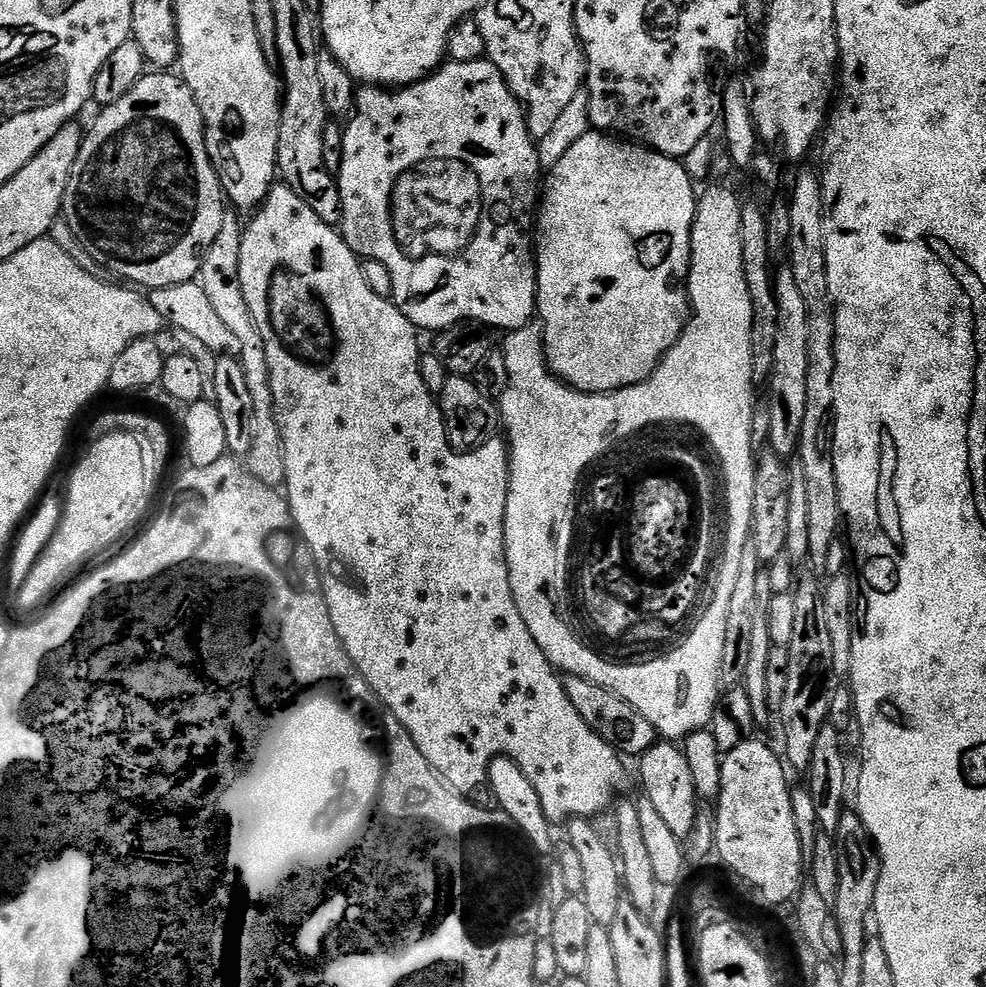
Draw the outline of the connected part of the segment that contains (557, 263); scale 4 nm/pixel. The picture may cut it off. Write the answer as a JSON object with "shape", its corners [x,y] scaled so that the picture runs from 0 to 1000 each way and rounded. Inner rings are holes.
{"shape":[[[597,132],[582,148],[574,152],[569,163],[562,167],[555,175],[554,185],[550,190],[550,202],[546,208],[546,234],[542,239],[542,262],[544,264],[544,314],[546,317],[546,327],[552,331],[552,358],[556,364],[556,371],[563,381],[568,382],[573,389],[579,393],[584,393],[587,397],[625,397],[628,393],[638,393],[644,389],[650,389],[663,374],[673,364],[673,360],[684,352],[688,342],[694,336],[694,331],[698,329],[700,319],[700,309],[698,307],[698,275],[700,274],[700,261],[702,260],[702,230],[706,220],[706,205],[708,195],[705,195],[704,183],[699,180],[694,171],[693,165],[689,161],[681,158],[672,158],[669,154],[663,154],[659,150],[654,150],[644,144],[634,144],[629,140],[622,140],[620,137],[603,132]]]}

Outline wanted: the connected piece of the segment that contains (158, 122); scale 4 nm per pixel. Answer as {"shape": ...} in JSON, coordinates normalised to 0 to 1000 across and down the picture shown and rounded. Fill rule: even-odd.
{"shape":[[[170,71],[151,72],[138,84],[136,91],[132,91],[132,95],[128,95],[128,99],[120,99],[120,103],[100,110],[101,119],[94,124],[93,131],[85,134],[83,152],[79,152],[79,164],[75,164],[75,172],[71,176],[69,195],[65,198],[63,212],[63,221],[69,226],[71,233],[75,233],[75,241],[79,241],[79,245],[83,245],[87,257],[91,257],[91,261],[95,261],[95,265],[99,265],[102,273],[110,275],[111,272],[116,279],[123,280],[123,282],[118,282],[146,294],[181,290],[183,287],[198,285],[206,270],[207,259],[213,253],[213,249],[217,248],[217,243],[225,231],[229,214],[229,200],[223,189],[219,169],[215,167],[215,161],[209,148],[207,121],[203,114],[203,108],[186,80],[178,75],[173,77],[174,75]]]}

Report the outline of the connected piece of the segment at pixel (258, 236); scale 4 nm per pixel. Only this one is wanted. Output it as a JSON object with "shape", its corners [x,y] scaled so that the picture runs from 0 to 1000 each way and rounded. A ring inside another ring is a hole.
{"shape":[[[287,184],[275,187],[267,200],[264,210],[259,212],[257,219],[260,220],[253,227],[251,224],[249,230],[246,232],[244,259],[241,261],[241,282],[244,283],[246,301],[249,304],[249,309],[254,312],[254,318],[257,319],[258,326],[261,328],[262,337],[265,338],[269,351],[269,363],[273,368],[274,394],[277,396],[277,419],[280,420],[282,436],[288,445],[288,459],[290,460],[290,484],[288,490],[290,495],[292,494],[292,498],[290,497],[292,517],[298,525],[300,536],[306,540],[309,549],[312,550],[312,556],[316,558],[316,564],[320,566],[320,574],[324,575],[329,590],[328,609],[329,613],[333,615],[335,630],[339,630],[339,638],[343,642],[351,663],[357,668],[357,672],[365,681],[368,692],[373,694],[382,709],[389,712],[390,718],[397,724],[402,725],[404,732],[410,734],[410,739],[416,744],[416,748],[420,748],[424,760],[428,760],[432,772],[436,772],[436,776],[442,781],[443,786],[458,801],[468,804],[479,804],[482,798],[489,796],[491,798],[495,794],[495,777],[499,770],[503,766],[512,765],[519,769],[528,778],[529,784],[541,793],[549,810],[553,825],[560,833],[565,833],[565,831],[575,833],[581,829],[599,829],[609,823],[618,822],[626,814],[627,807],[630,805],[628,802],[633,798],[634,771],[629,763],[620,758],[602,739],[594,736],[590,723],[586,723],[586,719],[582,719],[578,707],[574,707],[571,688],[566,684],[564,678],[560,676],[560,672],[556,670],[554,663],[550,663],[550,659],[546,659],[546,650],[542,650],[542,645],[538,643],[538,637],[534,636],[533,630],[529,630],[529,622],[525,622],[525,614],[521,610],[521,602],[517,598],[517,582],[515,581],[513,557],[511,556],[511,526],[513,525],[515,489],[517,488],[517,472],[519,471],[515,466],[514,449],[510,445],[500,444],[493,447],[482,458],[462,458],[455,452],[452,432],[450,431],[450,420],[446,417],[443,402],[439,398],[437,401],[430,394],[430,381],[426,378],[426,344],[422,341],[425,340],[424,333],[410,321],[408,314],[402,311],[395,301],[379,298],[379,294],[375,294],[375,290],[371,290],[371,282],[367,282],[367,274],[365,273],[366,264],[361,256],[355,253],[355,249],[350,245],[344,234],[338,228],[327,225],[327,221],[323,221],[323,217],[318,217],[318,213],[314,213],[314,209],[310,209],[310,205],[306,205],[306,201],[302,201],[302,197],[298,197],[298,193],[294,193],[291,186]]]}

